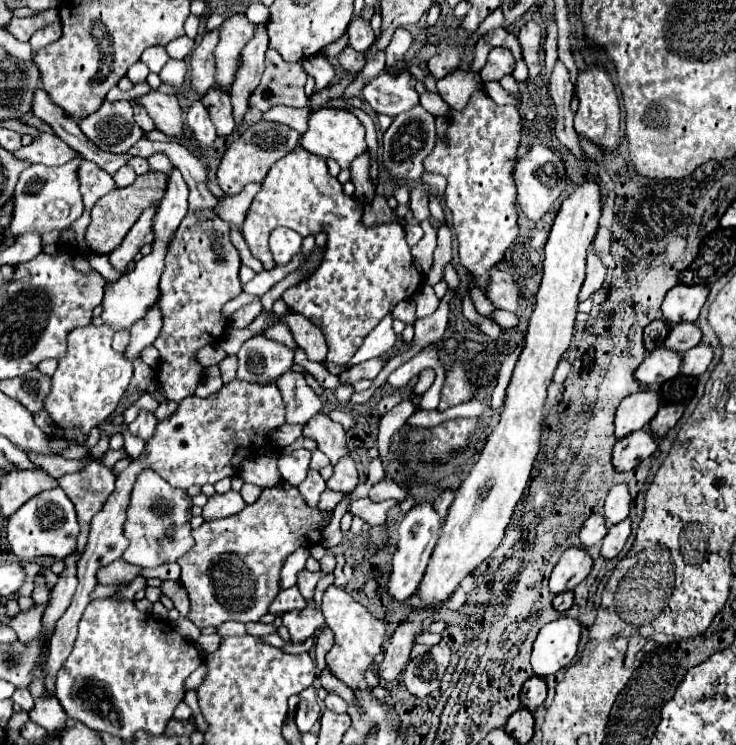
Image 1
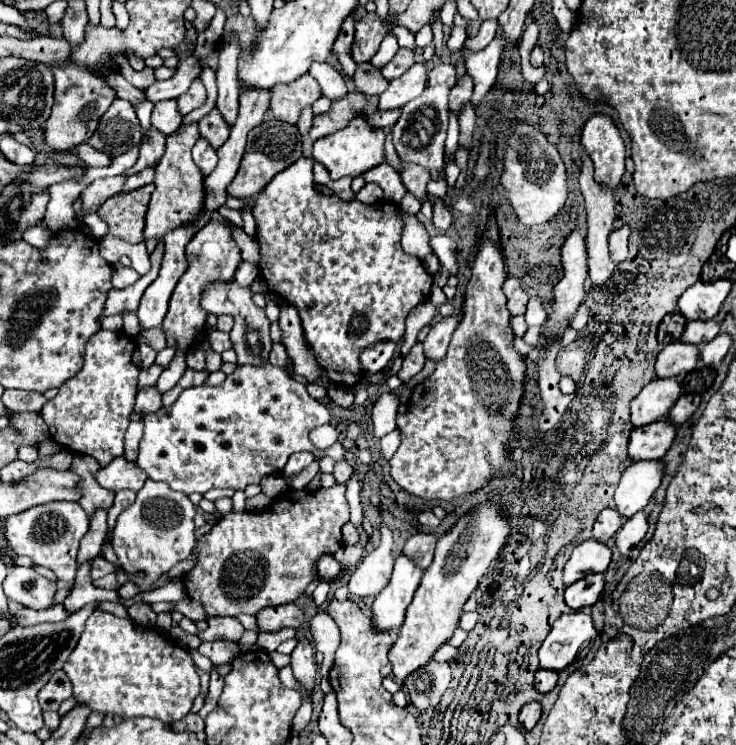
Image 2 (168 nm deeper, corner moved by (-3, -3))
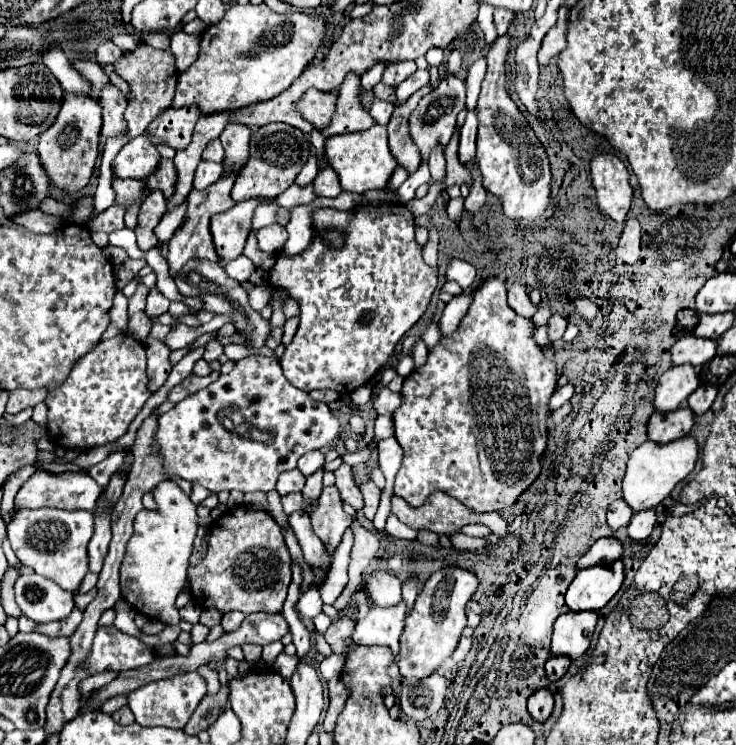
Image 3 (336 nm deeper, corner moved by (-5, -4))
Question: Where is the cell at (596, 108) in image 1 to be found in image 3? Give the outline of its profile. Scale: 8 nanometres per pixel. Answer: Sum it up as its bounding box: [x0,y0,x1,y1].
[590,153,632,223]

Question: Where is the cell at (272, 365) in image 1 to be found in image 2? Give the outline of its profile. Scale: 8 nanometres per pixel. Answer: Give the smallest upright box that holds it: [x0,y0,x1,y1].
[202,282,272,366]

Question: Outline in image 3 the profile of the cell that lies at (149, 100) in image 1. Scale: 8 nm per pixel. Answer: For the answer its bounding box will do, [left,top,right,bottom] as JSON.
[74,61,108,91]

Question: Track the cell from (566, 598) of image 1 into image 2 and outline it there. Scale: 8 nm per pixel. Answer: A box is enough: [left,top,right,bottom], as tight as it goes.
[564,574,604,610]

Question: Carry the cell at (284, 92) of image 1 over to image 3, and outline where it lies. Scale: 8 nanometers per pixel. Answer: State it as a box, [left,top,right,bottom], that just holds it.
[300,89,336,131]

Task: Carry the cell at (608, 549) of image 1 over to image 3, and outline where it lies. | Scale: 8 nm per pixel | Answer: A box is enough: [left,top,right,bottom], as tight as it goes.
[628,509,656,541]

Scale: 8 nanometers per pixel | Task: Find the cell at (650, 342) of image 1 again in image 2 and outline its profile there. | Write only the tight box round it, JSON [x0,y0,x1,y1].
[658,314,686,346]

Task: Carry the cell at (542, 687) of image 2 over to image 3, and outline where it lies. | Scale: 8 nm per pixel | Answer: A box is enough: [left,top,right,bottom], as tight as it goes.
[546,655,570,681]

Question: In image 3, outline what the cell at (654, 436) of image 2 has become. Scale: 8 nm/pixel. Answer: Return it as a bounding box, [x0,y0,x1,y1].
[648,407,694,443]

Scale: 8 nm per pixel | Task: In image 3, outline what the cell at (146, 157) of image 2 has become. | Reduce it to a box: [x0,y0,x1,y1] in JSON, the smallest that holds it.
[148,159,176,197]

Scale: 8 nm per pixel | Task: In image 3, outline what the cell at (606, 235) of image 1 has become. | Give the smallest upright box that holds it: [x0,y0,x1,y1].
[616,219,640,263]

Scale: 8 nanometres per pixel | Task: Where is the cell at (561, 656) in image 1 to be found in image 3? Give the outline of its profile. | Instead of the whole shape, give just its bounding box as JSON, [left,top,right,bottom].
[552,611,598,659]

